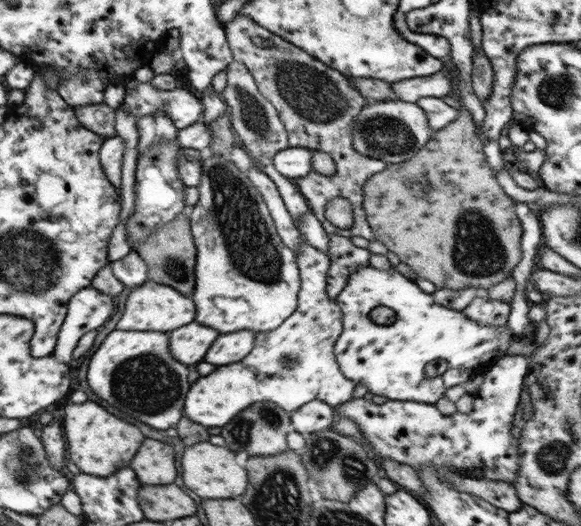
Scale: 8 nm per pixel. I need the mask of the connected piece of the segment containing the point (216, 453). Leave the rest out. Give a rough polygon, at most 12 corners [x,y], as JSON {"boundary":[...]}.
{"boundary":[[208,441],[182,457],[182,481],[200,497],[248,489],[230,449]]}

